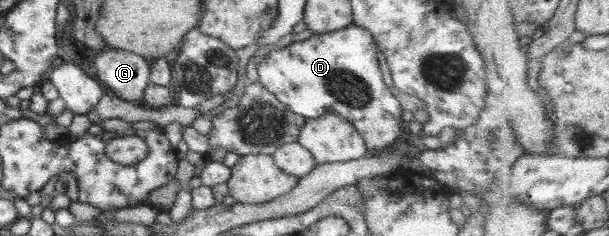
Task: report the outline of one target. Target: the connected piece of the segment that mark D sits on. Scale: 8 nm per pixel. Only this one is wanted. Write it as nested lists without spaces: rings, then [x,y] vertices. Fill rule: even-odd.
[[[352,24],[271,50],[256,70],[259,83],[287,109],[311,119],[328,113],[344,117],[361,134],[368,151],[377,153],[406,137],[403,109],[383,80],[377,52],[372,33]]]

